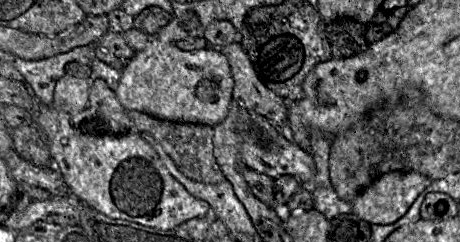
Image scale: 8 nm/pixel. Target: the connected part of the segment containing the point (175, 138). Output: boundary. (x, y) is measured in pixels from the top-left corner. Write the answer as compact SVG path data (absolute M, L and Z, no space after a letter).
M128 110L127 114L135 129L151 134L177 168L188 178L206 184L218 184L225 179L214 156L213 127L204 124L161 120L137 110Z

